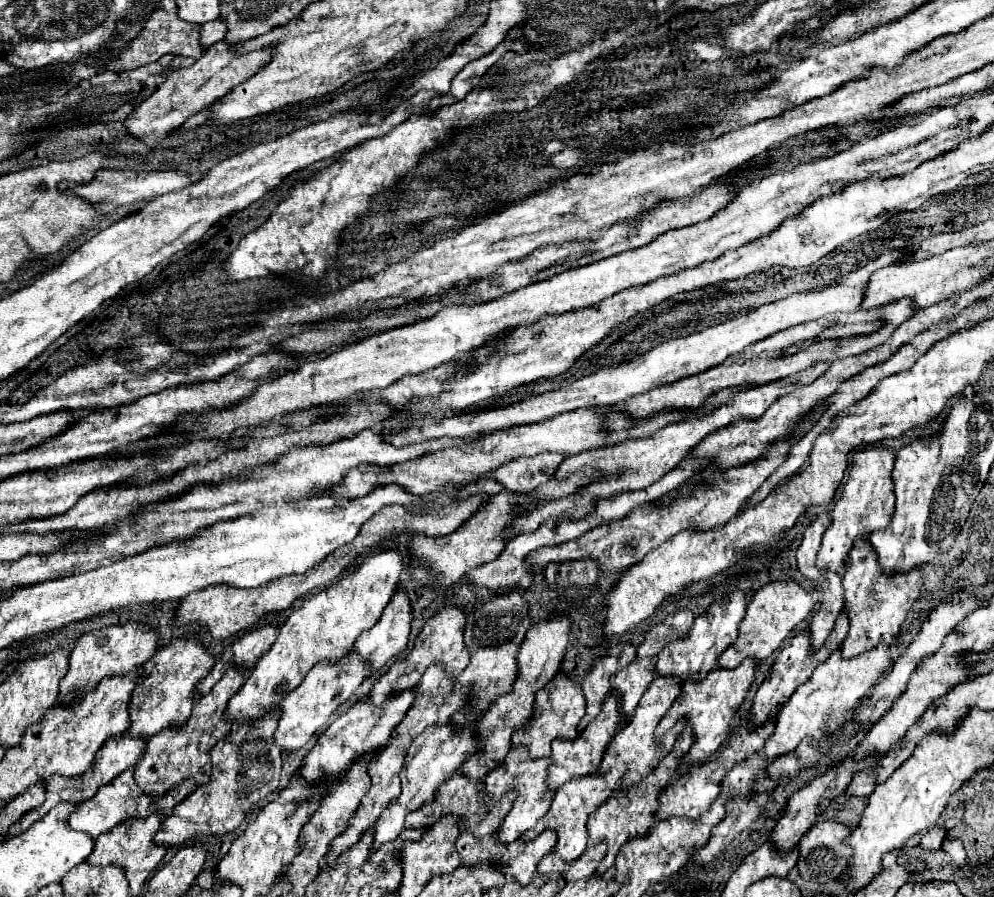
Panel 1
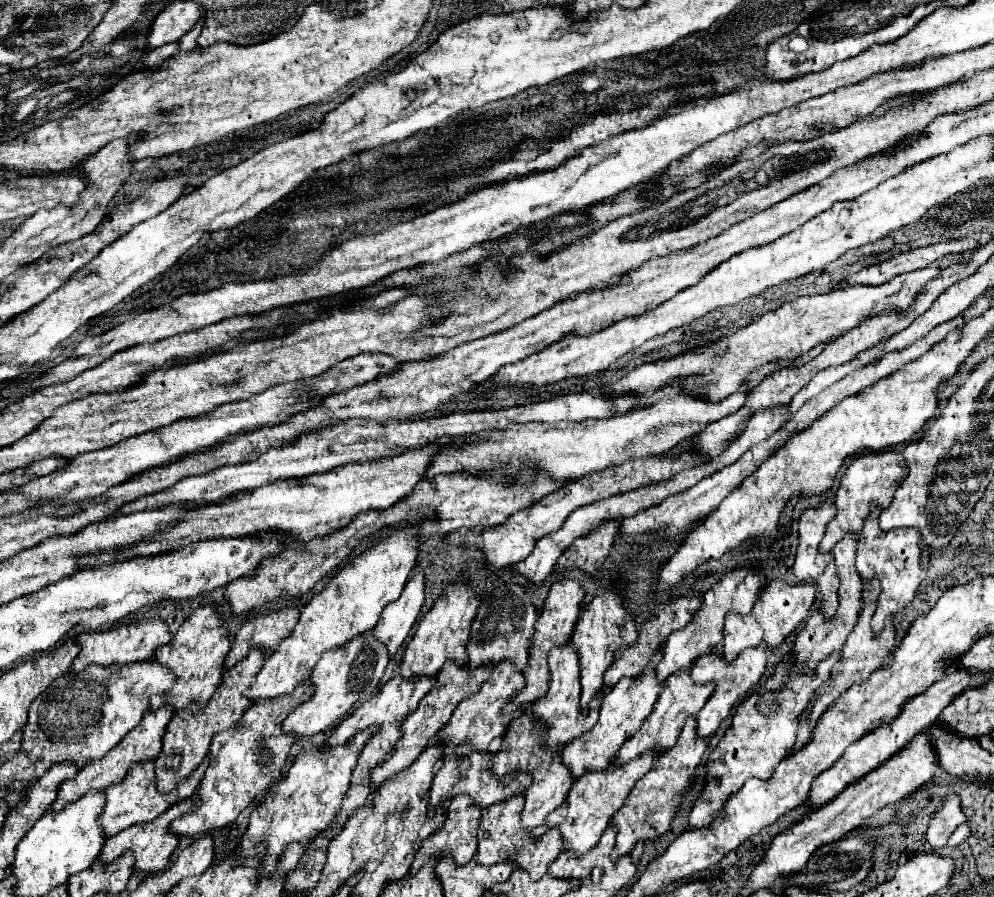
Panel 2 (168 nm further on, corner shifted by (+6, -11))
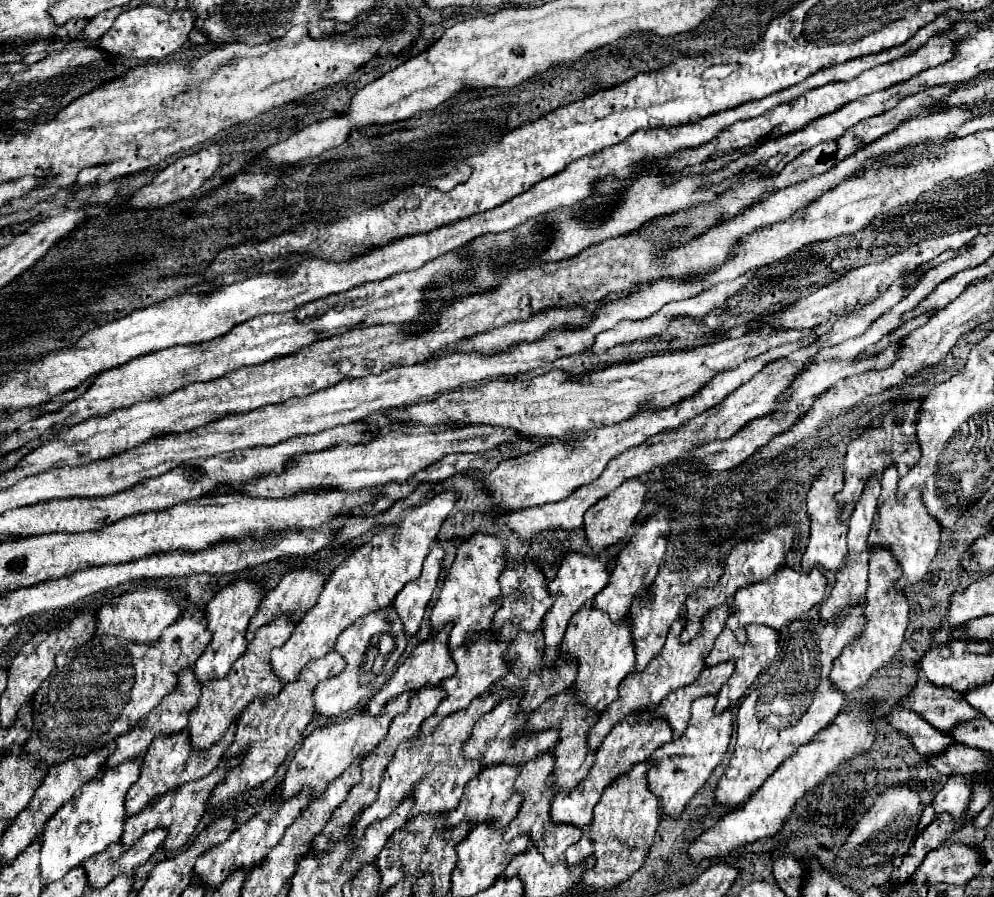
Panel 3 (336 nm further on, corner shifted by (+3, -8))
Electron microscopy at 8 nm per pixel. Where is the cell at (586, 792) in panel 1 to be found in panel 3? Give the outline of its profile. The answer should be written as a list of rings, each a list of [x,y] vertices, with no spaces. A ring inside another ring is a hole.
[[[650,711],[644,715],[640,715],[640,719],[624,719],[624,723],[618,723],[608,737],[604,739],[604,743],[598,749],[596,761],[590,769],[590,773],[586,775],[586,779],[582,779],[578,783],[576,789],[572,791],[560,791],[556,793],[554,801],[552,801],[552,819],[558,823],[570,823],[576,827],[586,827],[592,823],[592,809],[598,803],[602,791],[620,775],[624,775],[626,771],[632,769],[632,765],[646,761],[650,755],[644,753],[654,753],[658,747],[662,747],[664,743],[670,743],[674,739],[672,727],[668,727],[666,719],[656,719]]]

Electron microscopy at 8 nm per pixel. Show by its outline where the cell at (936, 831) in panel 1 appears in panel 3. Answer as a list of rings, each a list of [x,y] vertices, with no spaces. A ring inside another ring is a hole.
[[[950,775],[948,783],[934,797],[932,805],[936,809],[936,815],[940,815],[942,811],[946,811],[954,819],[962,819],[964,811],[968,807],[970,791],[972,791],[970,783],[968,783],[968,779],[964,779],[964,775]]]

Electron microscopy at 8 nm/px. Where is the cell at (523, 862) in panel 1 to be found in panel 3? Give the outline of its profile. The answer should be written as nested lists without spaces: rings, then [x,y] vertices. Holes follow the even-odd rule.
[[[552,749],[544,751],[544,755],[538,755],[536,759],[528,761],[518,779],[516,779],[516,789],[522,791],[524,795],[524,803],[518,811],[518,815],[512,819],[510,827],[506,827],[506,833],[504,833],[504,839],[510,841],[508,837],[516,837],[520,833],[526,833],[530,831],[532,833],[532,841],[536,843],[536,847],[540,849],[540,853],[544,855],[546,861],[558,861],[560,857],[564,857],[564,851],[578,843],[580,837],[582,837],[582,831],[580,827],[572,827],[572,825],[566,825],[566,823],[552,823],[552,817],[550,817],[550,803],[554,799],[554,783],[550,781],[550,775],[554,773],[554,763],[552,763]]]

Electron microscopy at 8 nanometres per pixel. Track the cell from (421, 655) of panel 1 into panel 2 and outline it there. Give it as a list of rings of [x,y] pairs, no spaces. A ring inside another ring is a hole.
[[[457,582],[455,586],[447,588],[443,596],[435,602],[435,606],[423,616],[415,636],[407,644],[403,660],[399,664],[401,676],[403,678],[435,676],[445,660],[453,660],[457,666],[465,666],[467,664],[465,644],[469,640],[469,628],[471,628],[471,620],[475,618],[477,606],[479,606],[479,598],[467,586]]]

